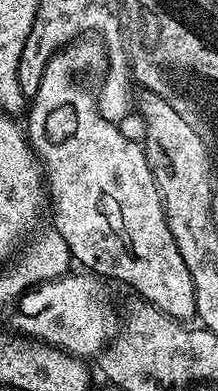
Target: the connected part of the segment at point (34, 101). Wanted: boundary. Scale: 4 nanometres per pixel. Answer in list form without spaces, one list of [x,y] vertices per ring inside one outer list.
[[[77,38],[71,44],[65,44],[60,51],[50,58],[50,62],[42,74],[42,82],[38,86],[38,90],[30,98],[30,103],[26,108],[26,117],[28,116],[28,124],[26,123],[28,143],[31,144],[32,151],[36,153],[41,165],[46,169],[46,176],[50,181],[50,208],[52,204],[51,227],[64,239],[66,246],[71,252],[74,254],[78,253],[78,260],[81,260],[88,267],[85,269],[91,270],[97,277],[105,278],[104,276],[113,276],[114,279],[121,280],[124,284],[129,284],[140,295],[137,297],[141,301],[154,305],[155,308],[162,310],[170,318],[181,322],[191,321],[196,316],[194,282],[190,278],[190,270],[186,270],[186,262],[182,262],[182,254],[178,250],[178,242],[174,242],[174,234],[170,234],[170,226],[164,213],[164,203],[152,173],[152,164],[148,160],[148,153],[139,143],[126,138],[121,133],[118,124],[111,124],[105,118],[98,103],[96,83],[103,78],[104,72],[106,76],[106,73],[109,71],[110,56],[106,51],[105,45],[99,39],[96,39],[97,41],[88,39],[92,38]]]

